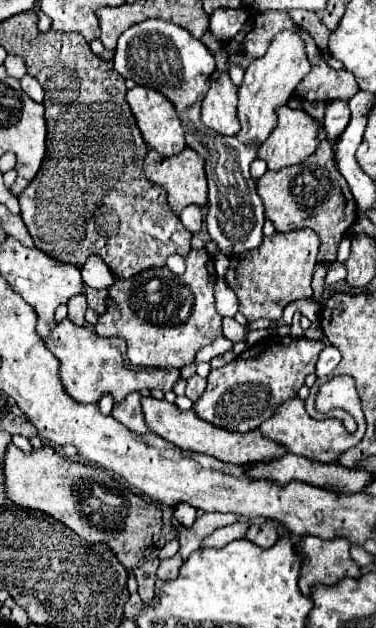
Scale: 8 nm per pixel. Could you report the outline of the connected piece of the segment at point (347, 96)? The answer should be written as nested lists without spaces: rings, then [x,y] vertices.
[[[303,36],[307,46],[307,56],[311,60],[311,72],[299,82],[295,88],[295,96],[307,98],[307,100],[351,100],[355,92],[359,92],[359,86],[355,84],[355,78],[347,70],[333,70],[321,56],[317,44],[311,36]]]

